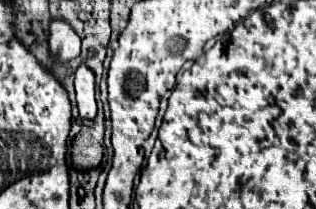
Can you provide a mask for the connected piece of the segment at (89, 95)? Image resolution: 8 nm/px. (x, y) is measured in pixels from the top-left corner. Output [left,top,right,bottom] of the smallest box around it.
[75,65,97,119]

